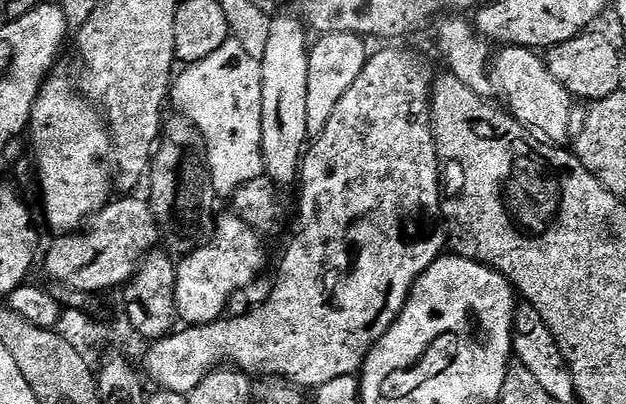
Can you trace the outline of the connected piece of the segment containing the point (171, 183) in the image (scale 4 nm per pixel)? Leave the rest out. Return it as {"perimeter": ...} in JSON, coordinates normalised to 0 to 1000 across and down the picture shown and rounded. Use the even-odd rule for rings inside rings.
{"perimeter":[[[268,292],[251,356],[238,426],[238,500],[257,554],[257,601],[268,624],[291,636],[307,631],[343,584],[347,475],[331,408],[331,354],[296,292]]]}

